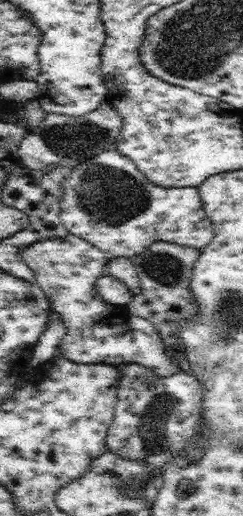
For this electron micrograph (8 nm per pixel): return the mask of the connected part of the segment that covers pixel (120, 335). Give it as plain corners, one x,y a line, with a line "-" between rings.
68,234
66,238
52,238
30,244
22,252
30,270
36,274
36,284
44,288
52,300
54,316
62,316
70,334
64,338
60,356
70,358
78,364
142,364
154,370
158,376
166,378
178,372
178,362
170,360
164,354
162,338
152,322
140,316
128,316
124,306
108,304
98,292
96,282
104,278
108,260
104,252
98,250
92,242

